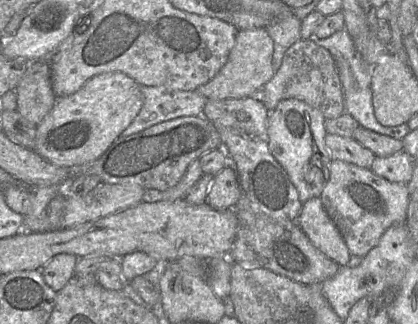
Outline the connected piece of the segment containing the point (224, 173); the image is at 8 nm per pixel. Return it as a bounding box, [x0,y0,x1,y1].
[205,164,242,210]

